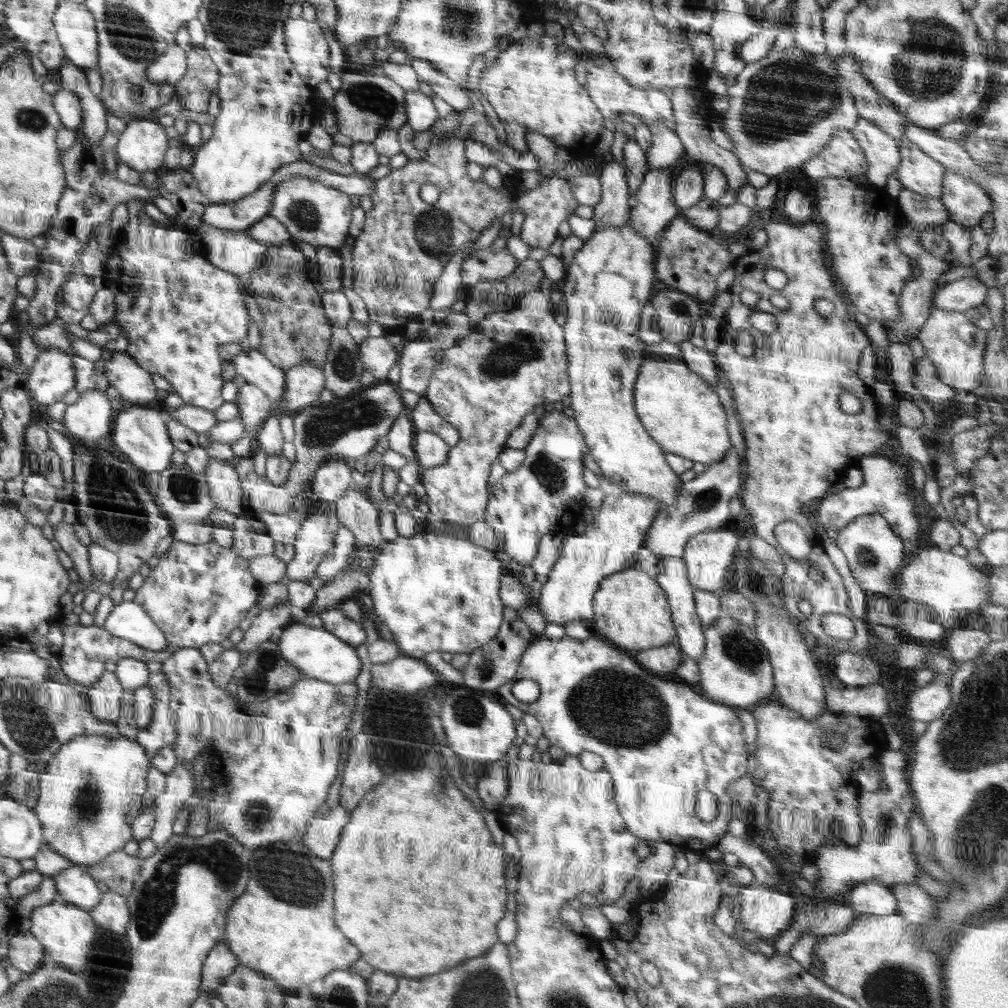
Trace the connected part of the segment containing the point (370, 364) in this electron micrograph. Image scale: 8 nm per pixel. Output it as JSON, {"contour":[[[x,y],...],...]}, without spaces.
{"contour":[[[386,336],[368,337],[363,343],[358,343],[360,360],[365,370],[373,374],[377,382],[384,382],[390,369],[399,361],[400,351],[396,350]]]}

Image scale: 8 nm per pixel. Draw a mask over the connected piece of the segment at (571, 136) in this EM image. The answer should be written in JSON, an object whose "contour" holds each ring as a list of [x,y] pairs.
{"contour":[[[544,32],[542,36],[532,35],[522,40],[514,41],[506,50],[500,52],[494,64],[482,69],[478,80],[478,90],[482,99],[486,99],[494,108],[506,132],[506,144],[516,151],[526,153],[528,146],[525,133],[539,132],[550,138],[554,145],[571,148],[576,143],[590,146],[598,139],[604,126],[604,117],[588,95],[586,88],[576,80],[576,52],[566,44],[559,44]]]}

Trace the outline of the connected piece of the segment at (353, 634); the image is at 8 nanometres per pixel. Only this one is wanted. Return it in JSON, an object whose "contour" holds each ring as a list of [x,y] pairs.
{"contour":[[[338,608],[334,610],[325,609],[317,615],[322,619],[322,627],[346,644],[352,645],[354,648],[366,644],[367,635],[360,623],[349,619]]]}

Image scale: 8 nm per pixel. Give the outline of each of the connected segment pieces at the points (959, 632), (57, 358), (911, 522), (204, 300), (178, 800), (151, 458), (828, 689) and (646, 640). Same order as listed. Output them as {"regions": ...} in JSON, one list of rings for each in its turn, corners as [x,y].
{"regions":[[[[956,627],[952,632],[947,633],[947,642],[950,652],[955,659],[955,664],[976,658],[986,646],[990,645],[988,632],[974,628]]],[[[49,346],[36,357],[27,376],[27,390],[40,404],[50,405],[62,400],[77,382],[73,353],[67,354],[56,346]]],[[[875,454],[863,457],[858,467],[863,472],[863,483],[858,488],[846,487],[838,494],[825,495],[825,498],[818,502],[820,527],[822,526],[824,530],[840,531],[860,515],[880,513],[888,522],[890,529],[902,539],[905,555],[913,556],[919,550],[916,542],[919,523],[914,513],[914,504],[908,496],[905,468],[886,457]]],[[[131,198],[126,202],[126,208],[129,212],[129,222],[123,229],[123,232],[116,238],[116,246],[114,253],[107,259],[106,262],[106,287],[108,291],[112,291],[116,300],[116,323],[119,328],[126,333],[128,339],[127,354],[131,358],[136,359],[142,367],[151,371],[153,374],[160,374],[162,378],[166,378],[172,386],[172,391],[185,401],[185,404],[197,406],[209,411],[216,410],[223,402],[222,387],[225,383],[222,379],[222,357],[218,353],[218,348],[223,344],[228,343],[246,343],[248,334],[248,313],[244,303],[244,296],[242,296],[243,283],[250,289],[250,282],[248,277],[235,275],[234,273],[222,270],[214,266],[208,259],[207,254],[196,250],[196,242],[191,241],[187,229],[180,228],[166,228],[164,225],[159,225],[154,222],[153,218],[147,216],[144,212],[144,205],[147,203],[146,199]]],[[[177,763],[166,775],[165,791],[154,799],[155,823],[149,837],[155,842],[157,850],[173,835],[174,821],[185,801],[196,795],[192,772],[188,763]]],[[[134,406],[120,412],[114,419],[114,434],[110,440],[116,446],[116,452],[127,462],[145,472],[162,472],[170,466],[175,448],[172,444],[164,414],[151,407]]],[[[880,682],[864,686],[846,685],[841,691],[833,685],[825,684],[823,693],[826,708],[833,713],[860,715],[877,720],[889,712],[886,691]]],[[[639,567],[609,575],[600,583],[593,596],[593,616],[589,623],[593,635],[600,635],[607,642],[628,650],[638,652],[676,641],[666,593],[656,579],[649,577]]]]}

